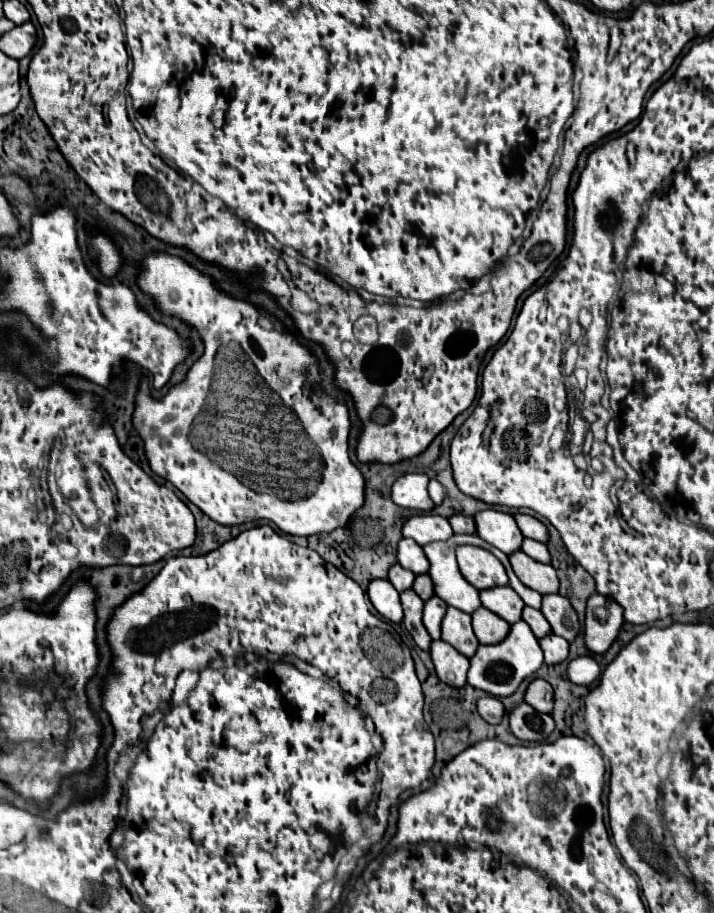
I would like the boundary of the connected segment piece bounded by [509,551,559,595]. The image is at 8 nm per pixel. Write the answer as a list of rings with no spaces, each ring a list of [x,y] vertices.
[[[515,551],[509,557],[509,563],[515,571],[515,575],[519,577],[519,581],[523,585],[527,585],[529,589],[547,595],[549,593],[557,593],[559,591],[559,579],[555,575],[555,569],[551,565],[539,563],[535,559],[531,559],[529,555],[525,555],[523,551]]]

